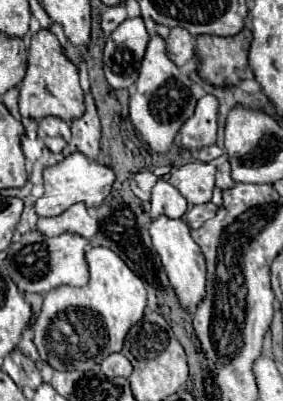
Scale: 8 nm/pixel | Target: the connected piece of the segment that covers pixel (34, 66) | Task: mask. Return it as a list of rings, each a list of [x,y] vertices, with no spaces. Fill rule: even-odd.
[[[39,30],[37,34],[33,34],[27,52],[29,52],[27,72],[19,90],[21,116],[29,116],[35,120],[41,120],[45,116],[59,116],[67,122],[79,118],[79,114],[83,114],[85,110],[83,90],[79,86],[79,74],[77,68],[63,56],[57,36],[51,30]]]

